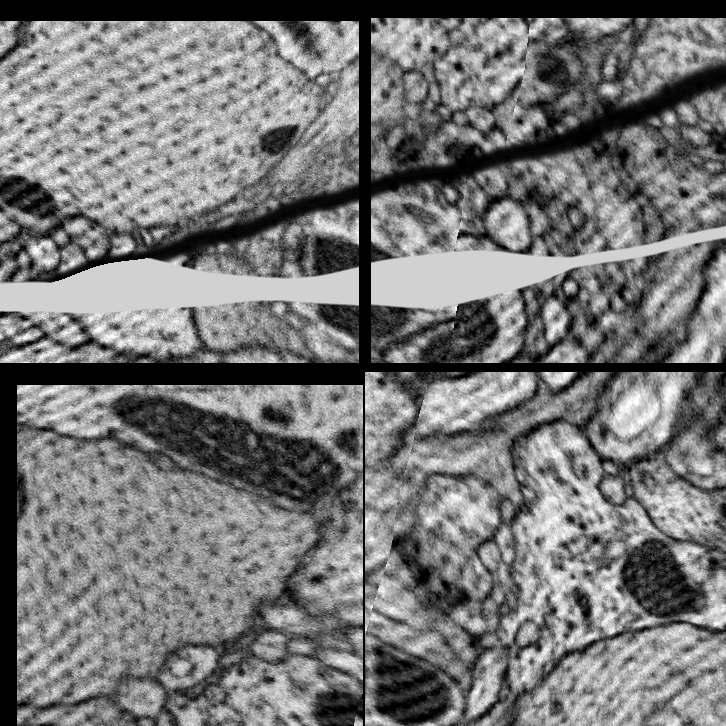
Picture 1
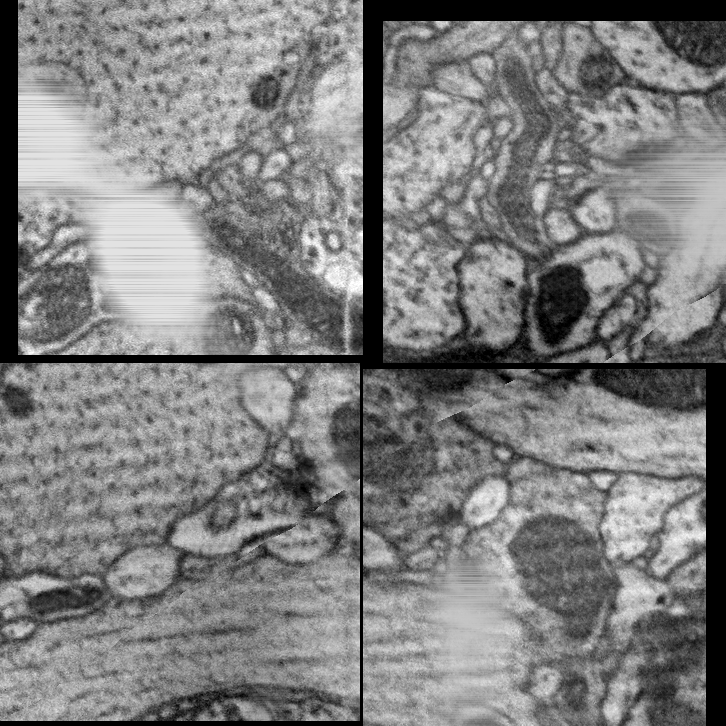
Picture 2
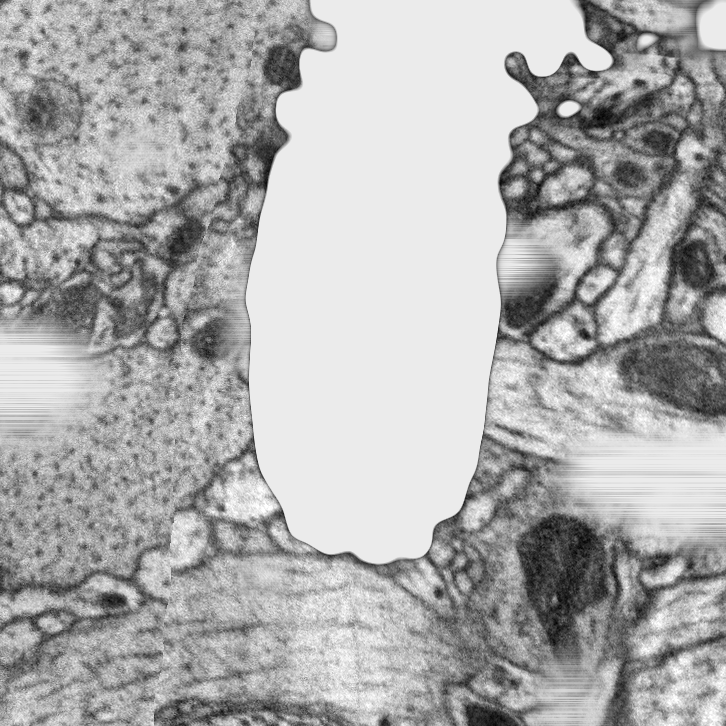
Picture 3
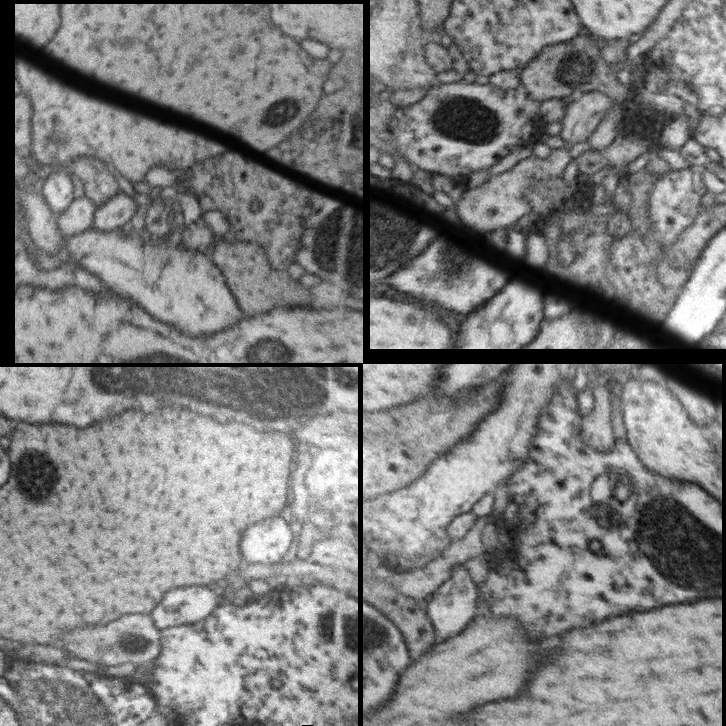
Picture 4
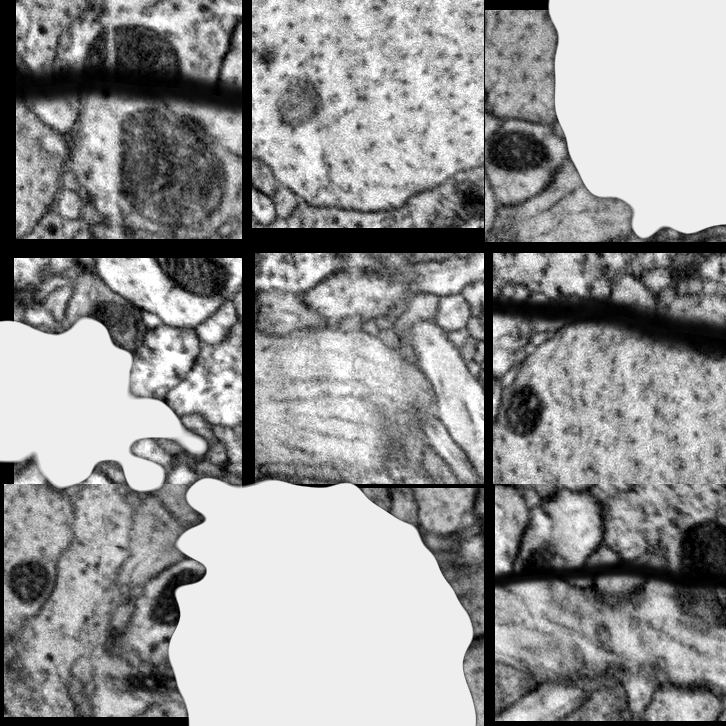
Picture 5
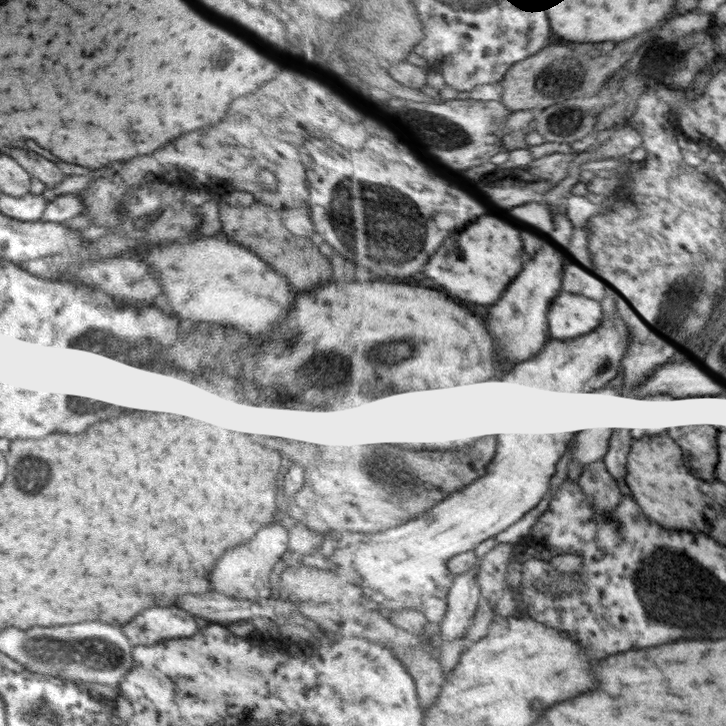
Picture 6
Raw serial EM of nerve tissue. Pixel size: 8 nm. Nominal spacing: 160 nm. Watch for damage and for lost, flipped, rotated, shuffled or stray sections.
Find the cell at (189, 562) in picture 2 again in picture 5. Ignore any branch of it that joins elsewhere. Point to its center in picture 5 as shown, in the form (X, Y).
(280, 311)

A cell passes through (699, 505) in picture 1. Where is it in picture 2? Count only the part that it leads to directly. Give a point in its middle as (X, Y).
(639, 506)

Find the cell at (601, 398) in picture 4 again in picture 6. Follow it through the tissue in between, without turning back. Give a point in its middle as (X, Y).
(603, 489)

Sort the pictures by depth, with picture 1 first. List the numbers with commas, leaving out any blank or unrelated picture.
1, 4, 6, 5, 3, 2

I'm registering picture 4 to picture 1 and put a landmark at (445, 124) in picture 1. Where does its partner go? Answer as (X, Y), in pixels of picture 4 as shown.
(458, 96)

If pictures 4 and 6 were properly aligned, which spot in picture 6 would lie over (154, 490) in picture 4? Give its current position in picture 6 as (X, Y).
(147, 506)

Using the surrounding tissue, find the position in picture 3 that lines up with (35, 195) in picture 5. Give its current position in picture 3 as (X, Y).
(244, 435)

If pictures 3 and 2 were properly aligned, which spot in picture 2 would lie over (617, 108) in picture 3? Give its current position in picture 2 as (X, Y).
(624, 155)

